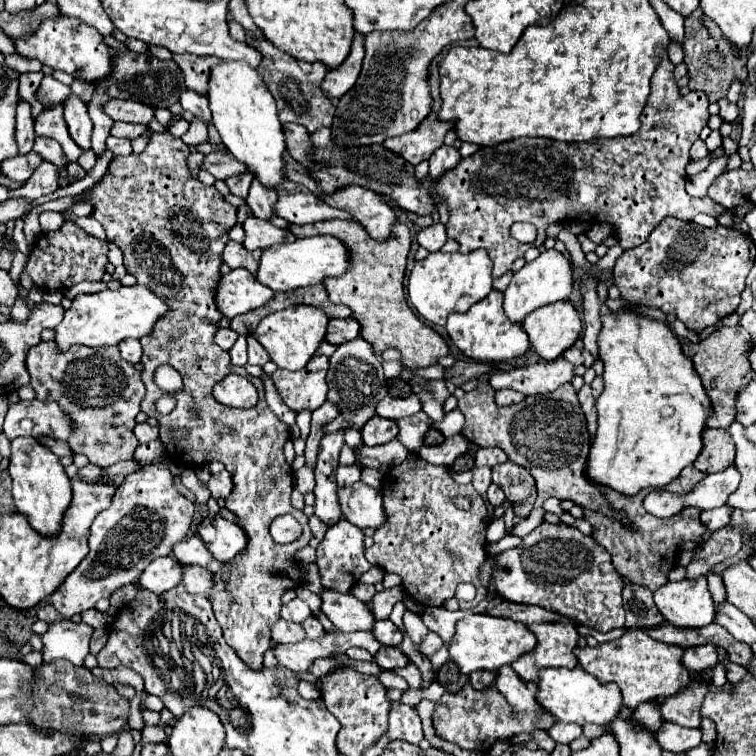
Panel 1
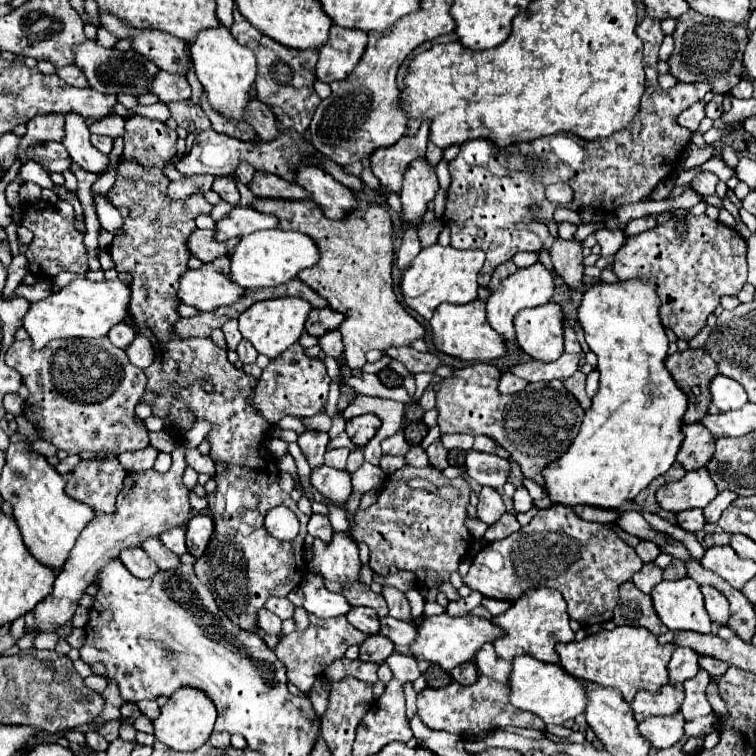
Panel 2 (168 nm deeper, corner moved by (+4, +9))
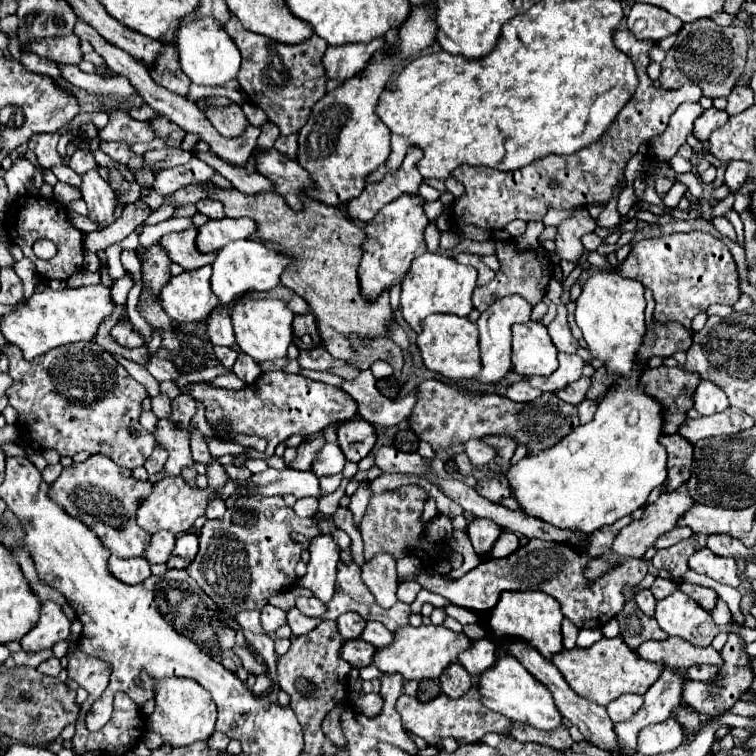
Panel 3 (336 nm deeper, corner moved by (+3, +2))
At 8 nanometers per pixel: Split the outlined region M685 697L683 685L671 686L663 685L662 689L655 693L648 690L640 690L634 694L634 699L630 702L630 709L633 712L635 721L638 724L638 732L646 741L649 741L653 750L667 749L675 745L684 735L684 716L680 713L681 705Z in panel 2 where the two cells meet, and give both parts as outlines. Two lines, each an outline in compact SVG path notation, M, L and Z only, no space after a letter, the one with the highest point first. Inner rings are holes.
M663 685L662 689L655 693L648 690L640 690L634 694L630 702L630 709L633 712L637 724L651 716L662 716L680 712L685 697L683 685Z
M680 712L648 717L638 724L638 732L649 741L653 750L667 749L683 737L683 717Z

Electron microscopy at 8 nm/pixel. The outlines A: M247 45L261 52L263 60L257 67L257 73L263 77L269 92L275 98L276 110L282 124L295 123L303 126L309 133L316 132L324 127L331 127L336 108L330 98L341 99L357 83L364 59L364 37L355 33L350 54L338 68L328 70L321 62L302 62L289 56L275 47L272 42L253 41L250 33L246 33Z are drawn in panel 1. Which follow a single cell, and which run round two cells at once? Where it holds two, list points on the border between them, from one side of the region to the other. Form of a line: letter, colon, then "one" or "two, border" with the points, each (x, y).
A: two, border (328, 70), (320, 82), (320, 89), (329, 98)

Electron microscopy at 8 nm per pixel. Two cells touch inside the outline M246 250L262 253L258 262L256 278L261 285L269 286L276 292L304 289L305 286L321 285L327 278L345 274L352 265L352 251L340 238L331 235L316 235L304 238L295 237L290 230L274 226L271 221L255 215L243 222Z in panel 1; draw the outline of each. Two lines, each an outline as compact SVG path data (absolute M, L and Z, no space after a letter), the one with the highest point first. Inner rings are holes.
M255 215L247 218L242 225L245 231L245 241L242 244L249 251L259 248L259 252L262 252L269 246L292 243L297 240L290 230L274 226L271 221L255 217Z
M331 235L298 238L292 243L269 246L261 253L256 278L261 285L269 286L274 293L321 285L327 278L343 276L352 265L352 251L348 245Z

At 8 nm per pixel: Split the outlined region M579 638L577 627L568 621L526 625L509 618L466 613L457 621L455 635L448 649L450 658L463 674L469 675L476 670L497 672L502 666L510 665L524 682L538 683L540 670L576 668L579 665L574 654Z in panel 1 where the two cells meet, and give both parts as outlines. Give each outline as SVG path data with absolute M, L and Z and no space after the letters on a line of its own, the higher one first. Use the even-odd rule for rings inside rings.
M470 614L461 616L456 623L455 635L449 646L449 655L459 671L469 675L476 670L497 672L499 668L511 665L537 646L537 638L524 622L509 618L490 616L489 614Z
M561 621L528 627L537 638L537 646L510 665L524 682L538 683L543 669L576 668L579 665L574 649L578 647L580 634L573 623Z

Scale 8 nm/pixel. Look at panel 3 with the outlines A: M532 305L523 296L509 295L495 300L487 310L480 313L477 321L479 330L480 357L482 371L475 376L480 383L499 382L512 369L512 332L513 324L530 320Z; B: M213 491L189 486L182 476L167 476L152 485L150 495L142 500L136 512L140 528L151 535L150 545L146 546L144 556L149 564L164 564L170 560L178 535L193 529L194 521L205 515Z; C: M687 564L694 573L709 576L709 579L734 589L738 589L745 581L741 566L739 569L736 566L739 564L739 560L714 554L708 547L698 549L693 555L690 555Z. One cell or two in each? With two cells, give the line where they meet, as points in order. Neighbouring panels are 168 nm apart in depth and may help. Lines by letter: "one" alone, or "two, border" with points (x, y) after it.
A: one
B: two, border (151, 535), (155, 531), (166, 529), (172, 531), (177, 536)
C: one

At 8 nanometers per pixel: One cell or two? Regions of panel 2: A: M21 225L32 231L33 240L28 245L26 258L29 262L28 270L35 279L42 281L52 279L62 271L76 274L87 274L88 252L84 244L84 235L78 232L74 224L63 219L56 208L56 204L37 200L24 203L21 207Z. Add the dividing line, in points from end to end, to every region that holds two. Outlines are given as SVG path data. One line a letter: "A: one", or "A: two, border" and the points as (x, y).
A: one

